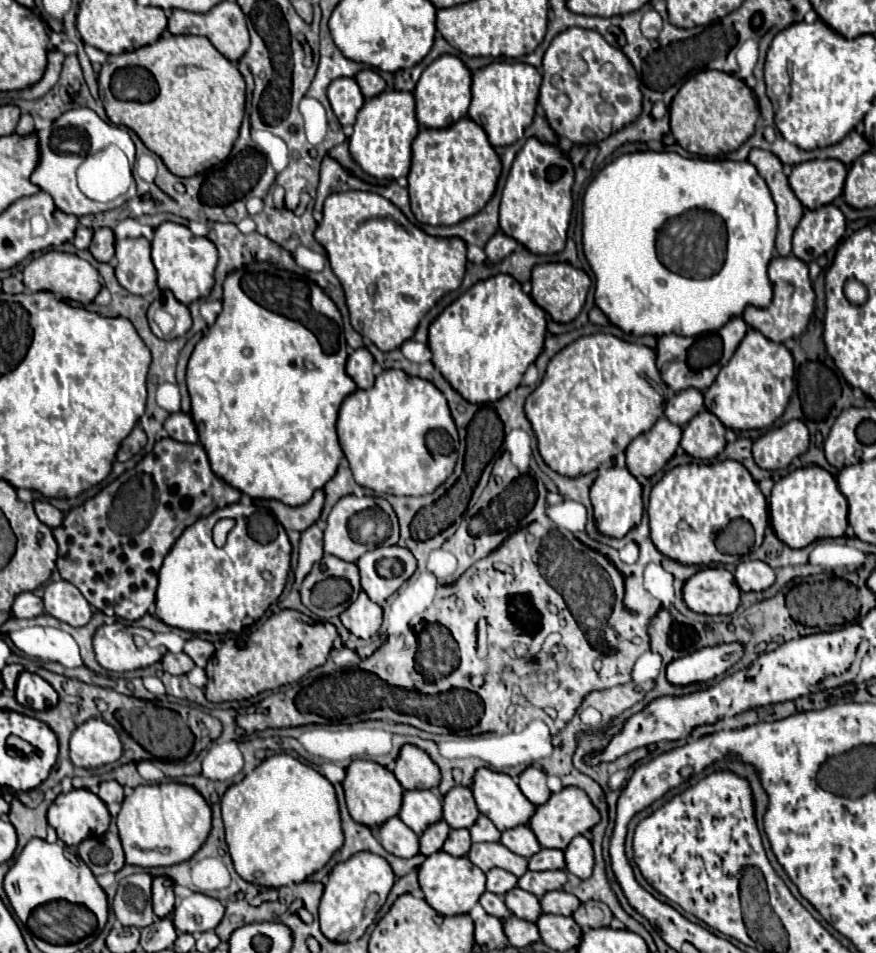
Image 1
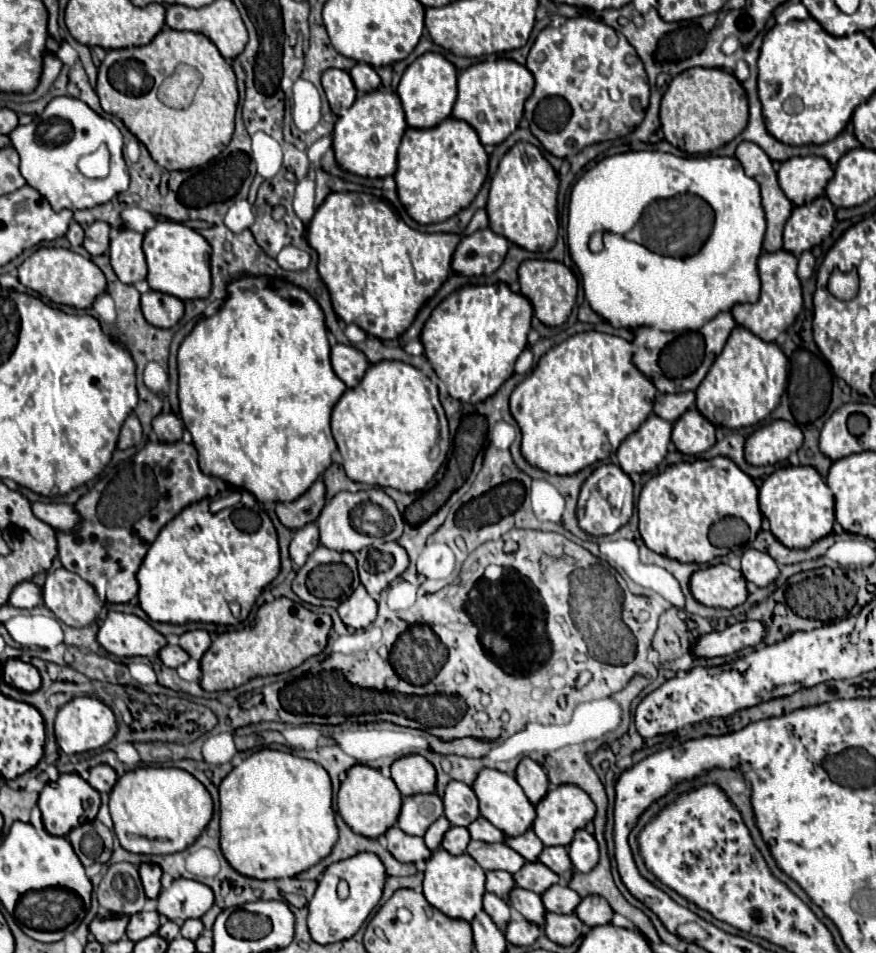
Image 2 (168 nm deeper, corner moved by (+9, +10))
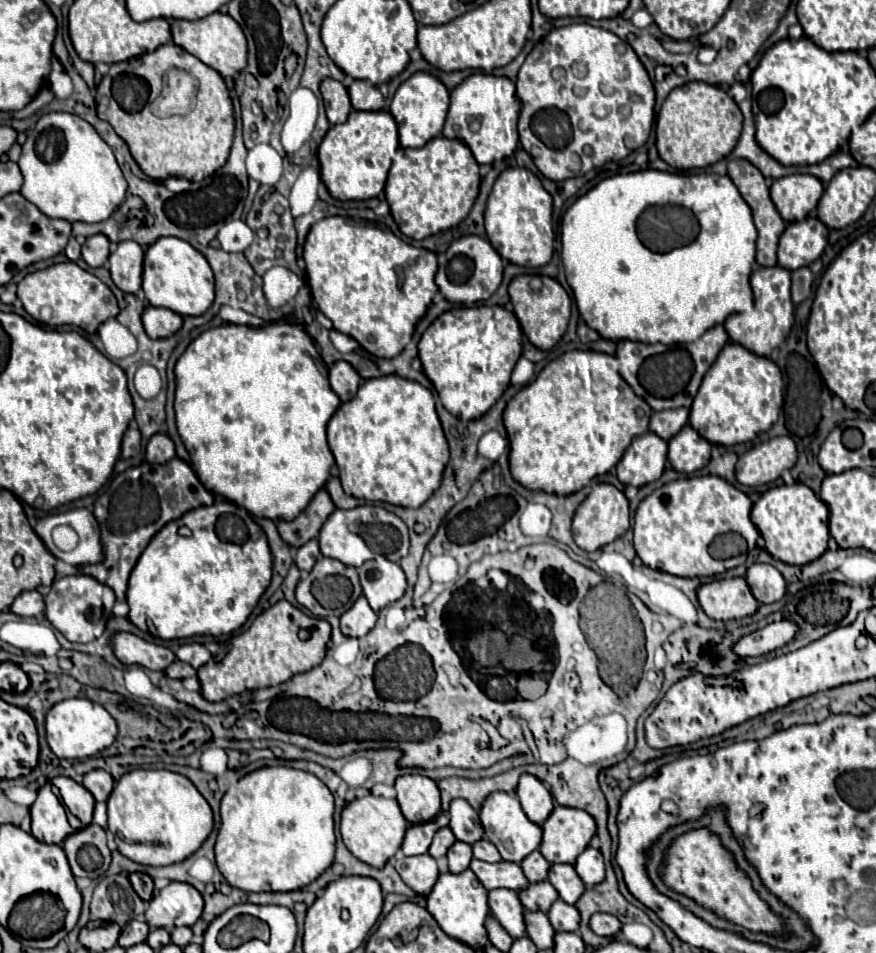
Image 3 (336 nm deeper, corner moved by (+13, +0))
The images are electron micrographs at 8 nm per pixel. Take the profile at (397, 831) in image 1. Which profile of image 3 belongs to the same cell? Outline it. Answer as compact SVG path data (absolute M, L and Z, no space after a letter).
M429 854L403 858L403 870L397 870L403 882L415 890L415 894L427 898L433 890L433 884L437 882L439 870L435 860Z

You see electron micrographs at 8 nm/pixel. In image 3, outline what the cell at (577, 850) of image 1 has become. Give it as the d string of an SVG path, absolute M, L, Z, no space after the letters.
M591 846L577 858L575 870L577 870L579 878L585 882L585 886L593 886L593 884L599 884L601 880L605 880L603 856L599 850L595 850Z

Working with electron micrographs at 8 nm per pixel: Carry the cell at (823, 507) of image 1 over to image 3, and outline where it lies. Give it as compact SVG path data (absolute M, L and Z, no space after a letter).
M805 484L767 490L753 506L751 520L765 540L765 550L785 564L809 564L827 550L829 508Z

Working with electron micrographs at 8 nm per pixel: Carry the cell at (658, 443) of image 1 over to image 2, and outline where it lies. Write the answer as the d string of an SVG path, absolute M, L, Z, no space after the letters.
M651 414L633 434L629 434L619 450L619 466L623 472L649 472L661 464L671 440L671 424Z

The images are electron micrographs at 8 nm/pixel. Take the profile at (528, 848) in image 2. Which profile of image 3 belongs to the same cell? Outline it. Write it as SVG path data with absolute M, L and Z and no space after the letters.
M535 850L535 852L531 852L531 854L521 862L521 868L523 868L527 880L529 880L531 884L535 884L535 882L547 880L547 872L549 872L551 864L541 856L539 850Z

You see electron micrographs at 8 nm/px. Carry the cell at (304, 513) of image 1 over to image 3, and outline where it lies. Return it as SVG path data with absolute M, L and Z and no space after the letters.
M321 488L315 498L309 502L309 506L291 522L287 520L279 520L277 528L281 538L289 544L289 546L303 546L309 540L317 538L321 526L325 524L325 520L329 518L329 514L335 510L335 504L331 500L331 496L325 492L325 488Z

